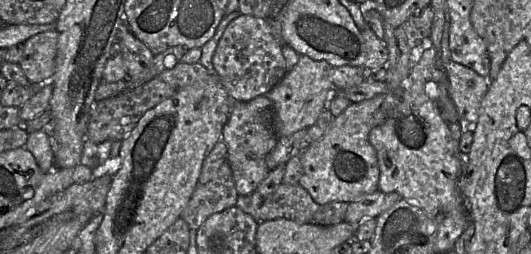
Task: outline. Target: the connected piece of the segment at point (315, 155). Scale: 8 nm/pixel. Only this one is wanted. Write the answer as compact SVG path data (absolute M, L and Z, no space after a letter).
M384 22L384 42L389 52L386 65L388 92L370 100L351 103L339 116L332 119L325 133L300 154L303 173L299 185L318 204L350 203L362 195L378 190L379 166L377 155L368 140L372 128L387 120L400 103L399 93L405 86L412 68L410 48L404 29Z

